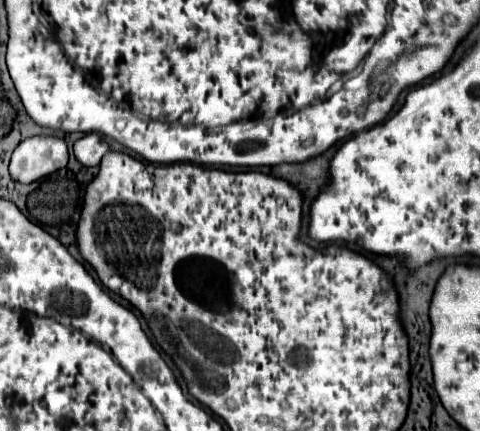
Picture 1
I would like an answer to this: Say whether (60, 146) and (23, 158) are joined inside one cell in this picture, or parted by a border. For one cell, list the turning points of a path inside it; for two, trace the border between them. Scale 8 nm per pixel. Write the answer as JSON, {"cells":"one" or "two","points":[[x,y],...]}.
{"cells":"one","points":[[46,145]]}

